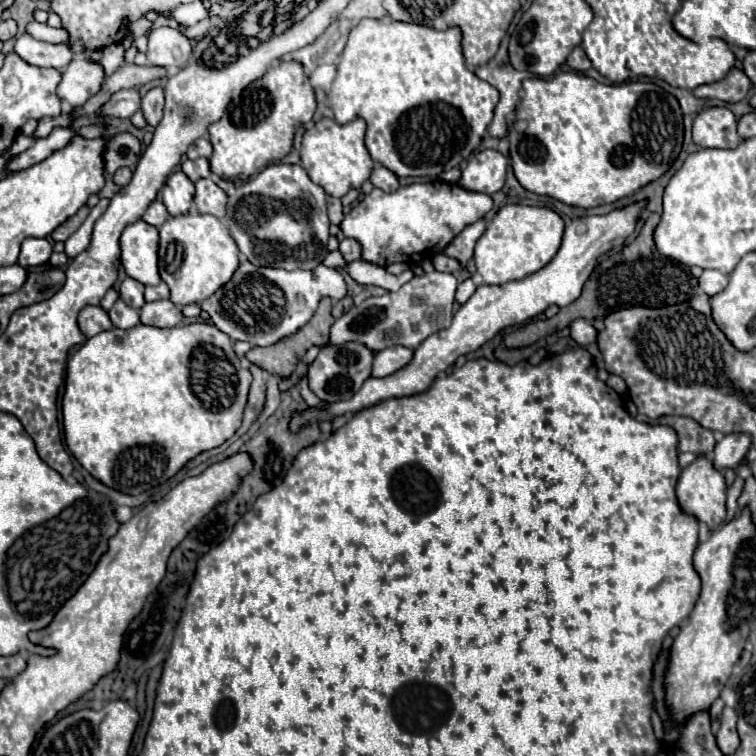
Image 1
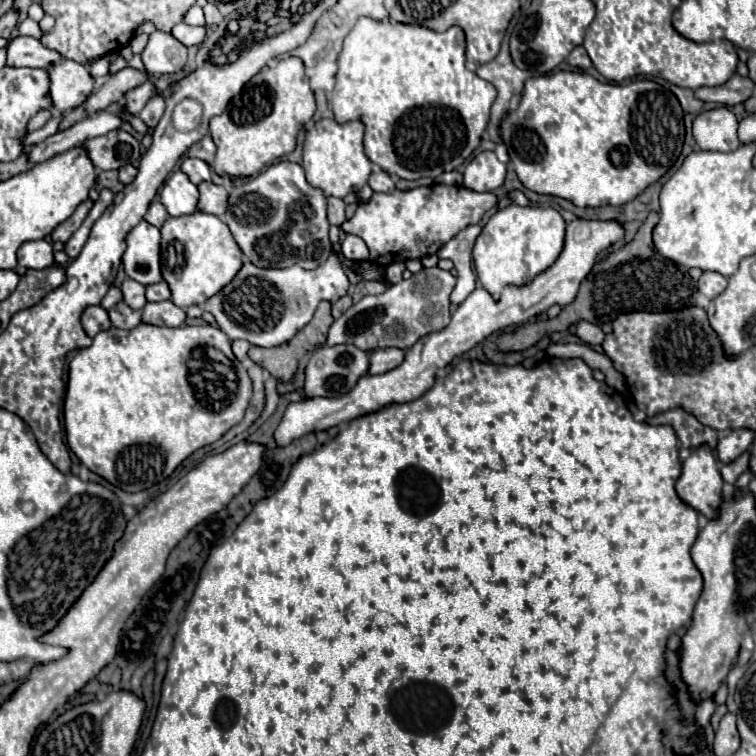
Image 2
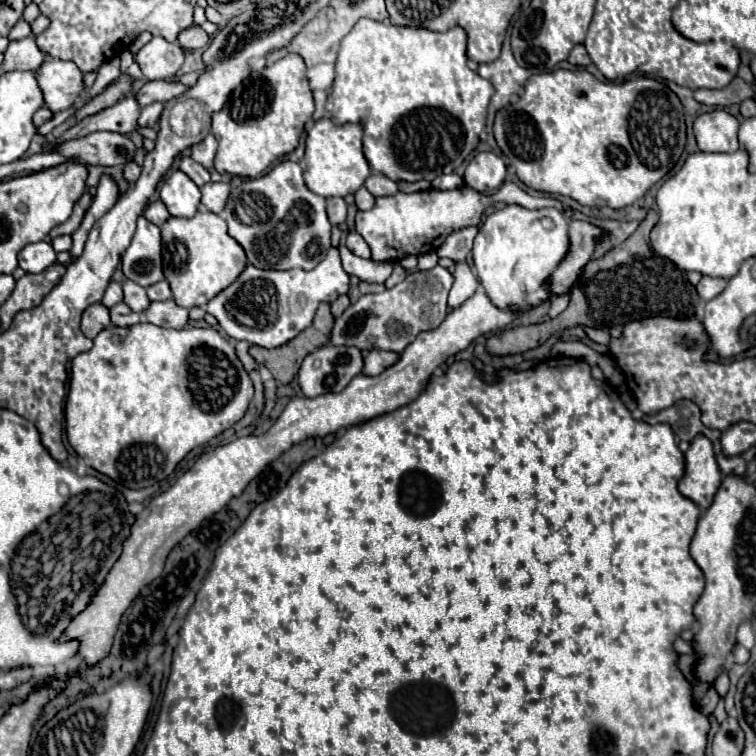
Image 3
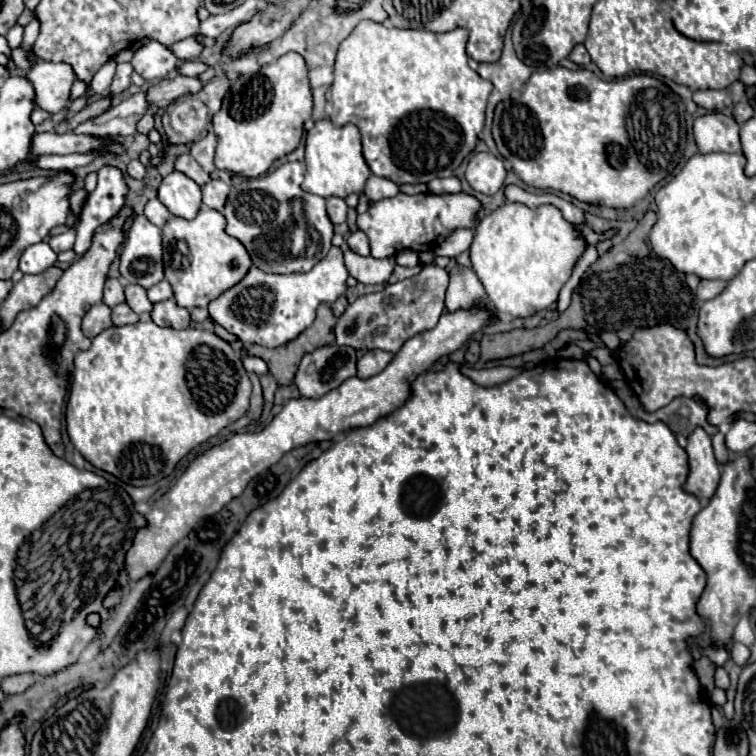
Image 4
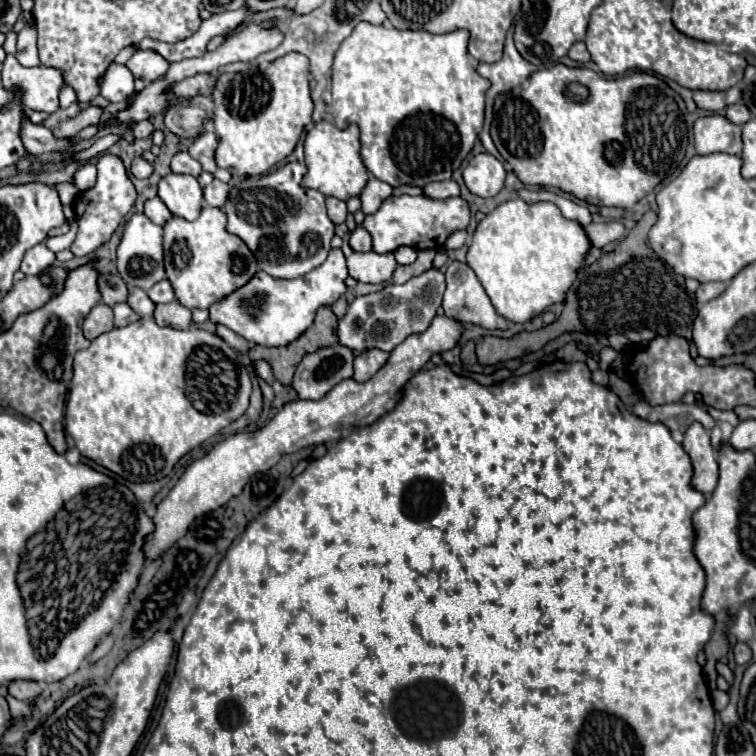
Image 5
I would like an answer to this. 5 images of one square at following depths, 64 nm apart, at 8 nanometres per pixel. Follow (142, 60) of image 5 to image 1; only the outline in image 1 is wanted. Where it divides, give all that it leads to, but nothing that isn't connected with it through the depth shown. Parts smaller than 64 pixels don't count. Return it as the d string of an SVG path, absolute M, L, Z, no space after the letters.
M156 28L148 36L148 64L152 66L166 66L166 68L180 68L188 62L192 54L190 38L174 28Z

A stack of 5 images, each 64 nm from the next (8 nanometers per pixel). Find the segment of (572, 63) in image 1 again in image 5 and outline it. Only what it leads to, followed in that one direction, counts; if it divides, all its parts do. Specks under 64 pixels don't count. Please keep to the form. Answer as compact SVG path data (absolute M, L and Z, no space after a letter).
M576 42L576 44L570 48L568 56L570 56L574 62L580 62L580 64L588 64L588 62L590 62L590 54L588 54L584 42Z

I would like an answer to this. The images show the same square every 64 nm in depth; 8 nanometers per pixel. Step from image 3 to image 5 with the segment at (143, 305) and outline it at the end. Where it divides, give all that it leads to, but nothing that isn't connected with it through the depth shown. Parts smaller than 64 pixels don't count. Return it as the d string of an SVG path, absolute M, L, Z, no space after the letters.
M128 286L128 304L142 318L152 316L154 314L154 308L156 308L156 304L148 298L146 290L140 290L136 286Z

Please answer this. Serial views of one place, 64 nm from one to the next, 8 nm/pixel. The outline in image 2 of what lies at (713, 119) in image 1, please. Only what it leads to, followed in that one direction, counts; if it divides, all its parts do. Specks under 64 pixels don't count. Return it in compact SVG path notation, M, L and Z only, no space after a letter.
M724 106L706 110L698 114L694 120L694 140L702 150L718 150L718 152L736 150L740 146L736 130L738 120Z

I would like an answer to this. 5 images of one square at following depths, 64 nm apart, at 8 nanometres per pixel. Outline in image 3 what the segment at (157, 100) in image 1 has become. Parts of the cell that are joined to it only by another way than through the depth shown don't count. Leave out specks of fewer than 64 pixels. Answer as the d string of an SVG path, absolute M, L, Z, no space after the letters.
M160 102L148 104L146 108L142 108L140 118L138 118L138 124L140 124L140 126L148 126L148 128L156 128L158 118L160 118L160 114L162 114L162 108L164 108L164 106L162 106Z

